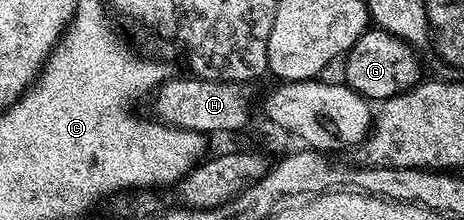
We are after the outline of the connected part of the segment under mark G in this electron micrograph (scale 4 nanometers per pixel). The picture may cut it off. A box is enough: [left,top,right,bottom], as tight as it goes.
[344,27,423,103]

